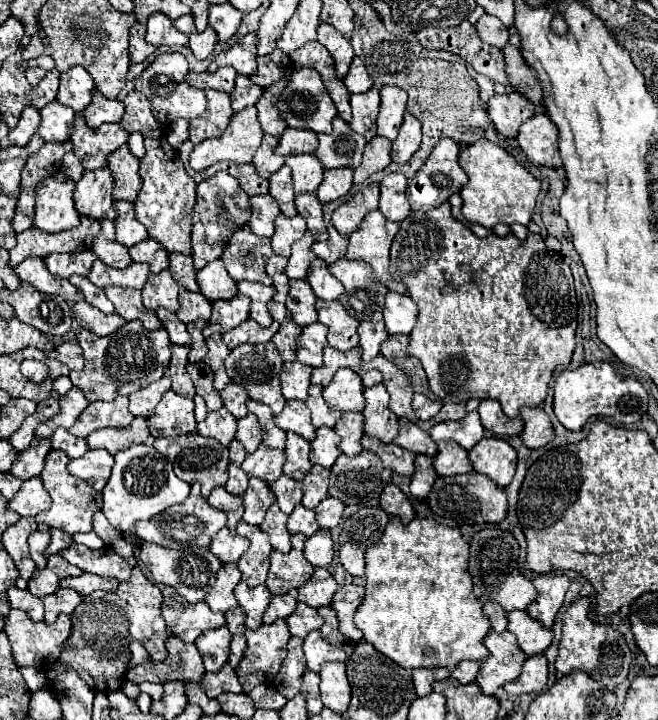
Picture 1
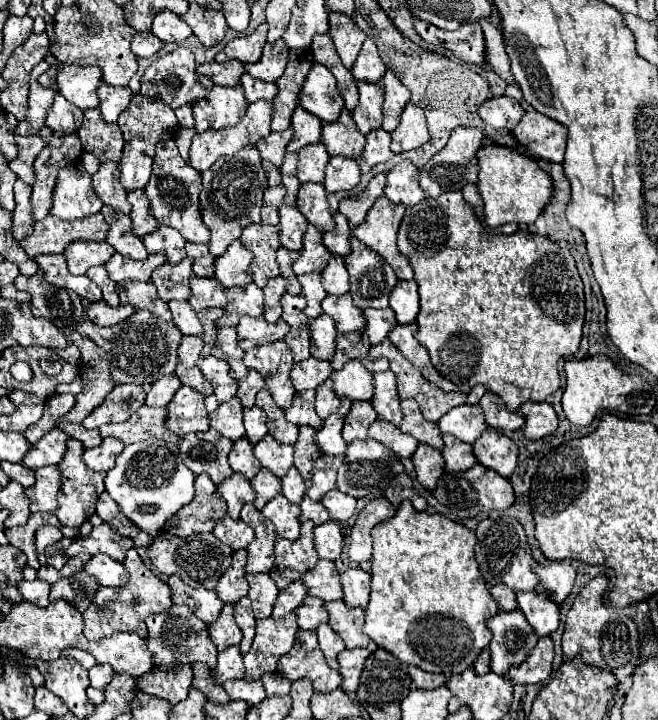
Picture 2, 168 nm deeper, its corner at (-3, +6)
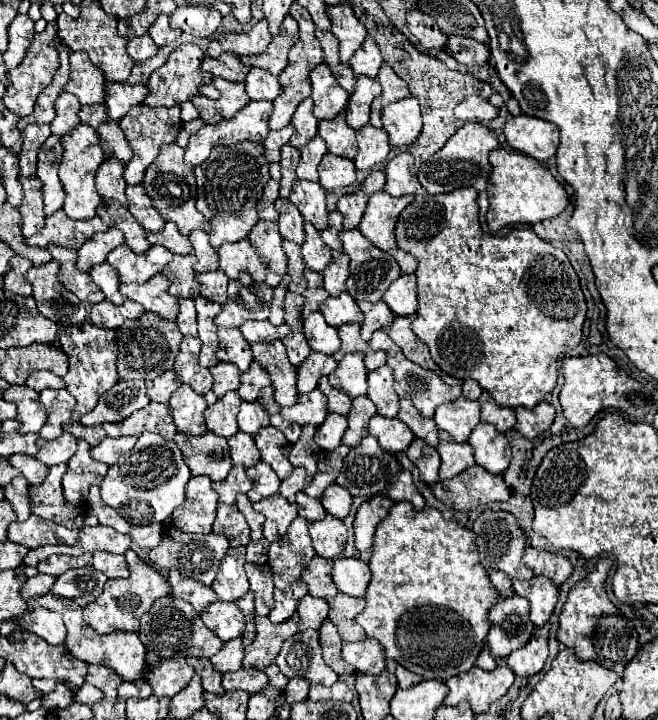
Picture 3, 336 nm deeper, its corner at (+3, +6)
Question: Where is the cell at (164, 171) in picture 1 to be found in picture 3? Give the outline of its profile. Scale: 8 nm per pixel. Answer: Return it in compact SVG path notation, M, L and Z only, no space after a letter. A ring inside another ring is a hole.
M169 143L169 145L163 145L157 159L151 163L151 167L147 169L145 173L145 179L143 179L143 189L147 191L147 195L151 197L153 201L153 207L161 213L161 217L165 221L173 221L177 223L179 231L189 235L193 229L203 229L203 231L209 231L211 229L211 223L197 211L195 207L195 175L193 175L193 165L187 165L185 159L183 159L183 149L177 145L177 143Z

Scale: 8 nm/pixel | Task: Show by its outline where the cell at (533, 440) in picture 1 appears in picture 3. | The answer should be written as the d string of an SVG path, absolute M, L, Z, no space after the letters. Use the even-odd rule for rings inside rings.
M541 401L535 409L525 409L525 407L519 407L517 409L517 425L515 429L527 437L527 439L533 439L537 435L541 435L543 431L547 431L551 427L555 419L555 407L547 401Z

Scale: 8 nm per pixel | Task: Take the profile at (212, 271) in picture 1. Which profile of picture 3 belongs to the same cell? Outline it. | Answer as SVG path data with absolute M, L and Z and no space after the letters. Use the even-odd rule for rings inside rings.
M243 239L237 243L223 243L219 249L219 269L223 269L231 279L235 279L241 271L247 271L255 277L255 281L263 281L267 275L267 263L259 259L255 247Z

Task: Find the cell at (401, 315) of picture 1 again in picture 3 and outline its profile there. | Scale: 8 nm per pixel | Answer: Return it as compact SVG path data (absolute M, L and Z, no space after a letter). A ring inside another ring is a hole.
M403 273L385 291L383 301L395 315L411 315L417 311L417 277L413 273Z

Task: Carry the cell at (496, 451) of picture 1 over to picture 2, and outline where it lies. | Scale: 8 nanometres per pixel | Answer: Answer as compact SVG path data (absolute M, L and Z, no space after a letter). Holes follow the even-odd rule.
M491 427L473 443L473 451L481 465L497 471L501 477L509 477L513 473L519 457L517 445Z

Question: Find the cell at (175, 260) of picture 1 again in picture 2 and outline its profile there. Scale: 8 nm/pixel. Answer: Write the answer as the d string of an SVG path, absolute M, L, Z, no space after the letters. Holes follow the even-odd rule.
M187 243L187 257L193 259L193 273L197 277L213 277L215 273L215 257L209 253L207 245L195 245L195 243Z

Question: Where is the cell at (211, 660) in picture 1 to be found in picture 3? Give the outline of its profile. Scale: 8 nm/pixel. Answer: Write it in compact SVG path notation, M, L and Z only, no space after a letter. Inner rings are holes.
M215 601L207 607L207 611L203 611L201 619L221 641L231 641L235 637L241 637L245 629L243 613L239 611L237 603Z

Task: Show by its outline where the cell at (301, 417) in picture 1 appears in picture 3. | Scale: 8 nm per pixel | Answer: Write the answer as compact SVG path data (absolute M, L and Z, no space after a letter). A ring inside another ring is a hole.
M321 389L299 395L293 407L281 409L281 415L283 419L295 421L299 425L305 425L305 423L321 425L321 421L327 417L327 397L321 393Z

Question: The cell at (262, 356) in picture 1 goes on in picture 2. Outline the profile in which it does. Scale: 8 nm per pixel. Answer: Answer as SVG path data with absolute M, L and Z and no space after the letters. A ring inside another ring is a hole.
M275 341L269 345L261 345L257 349L245 351L245 367L255 369L265 377L267 391L275 399L281 409L289 409L293 403L295 389L289 379L289 371L293 367L293 357L285 341Z

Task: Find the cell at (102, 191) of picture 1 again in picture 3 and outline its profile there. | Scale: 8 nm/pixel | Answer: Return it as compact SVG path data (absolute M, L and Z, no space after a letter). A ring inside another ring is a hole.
M105 159L99 169L97 169L97 191L101 197L105 199L117 199L121 205L127 205L127 197L125 197L125 181L123 181L123 169L125 163L123 161L115 161L115 159Z

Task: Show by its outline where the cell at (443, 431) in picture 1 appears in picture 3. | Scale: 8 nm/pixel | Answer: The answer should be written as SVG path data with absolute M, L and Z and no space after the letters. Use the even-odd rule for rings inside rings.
M465 397L443 403L435 409L437 427L447 431L457 443L465 443L479 421L481 421L479 403Z

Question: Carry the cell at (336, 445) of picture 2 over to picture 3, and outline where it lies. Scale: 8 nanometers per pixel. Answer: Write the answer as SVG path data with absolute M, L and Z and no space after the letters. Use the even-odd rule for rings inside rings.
M329 413L323 425L317 427L315 443L325 451L333 451L341 443L345 431L347 431L347 417L339 413Z

